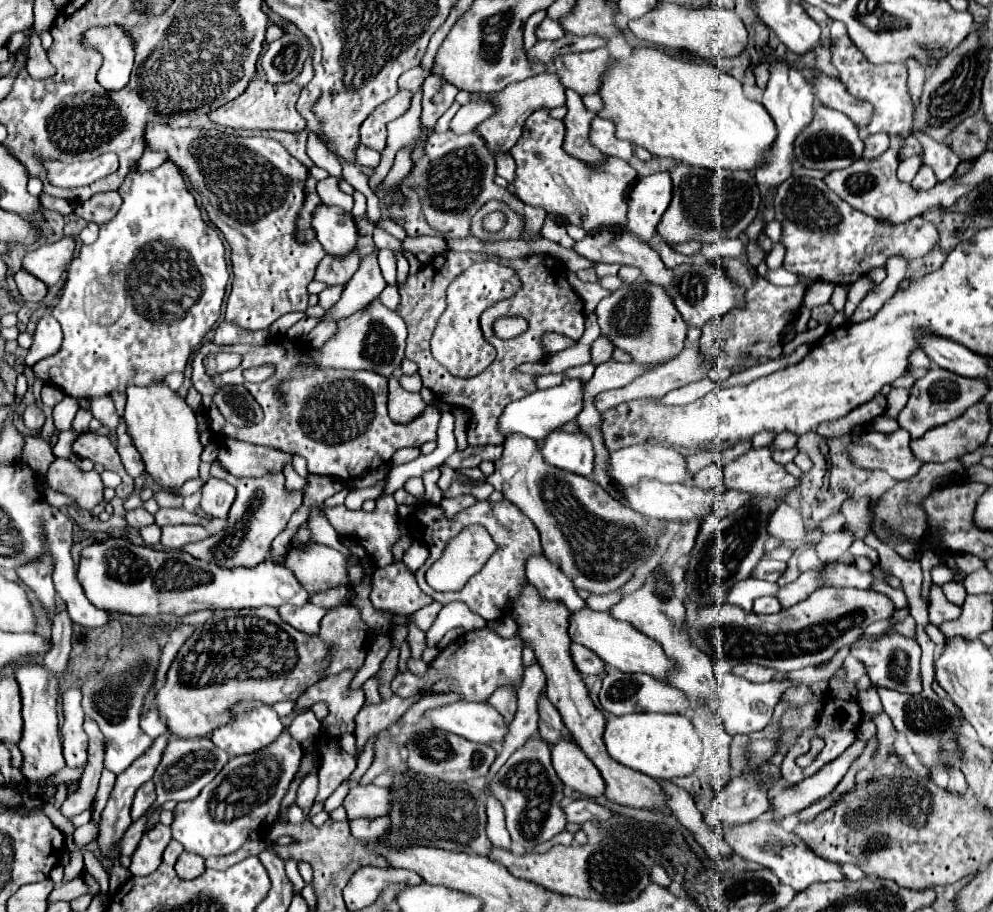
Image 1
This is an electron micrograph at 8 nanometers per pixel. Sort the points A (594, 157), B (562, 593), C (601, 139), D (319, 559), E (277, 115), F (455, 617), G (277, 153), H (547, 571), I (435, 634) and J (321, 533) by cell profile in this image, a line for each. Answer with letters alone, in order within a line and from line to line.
A
B H
C
D
E
F I
G
J

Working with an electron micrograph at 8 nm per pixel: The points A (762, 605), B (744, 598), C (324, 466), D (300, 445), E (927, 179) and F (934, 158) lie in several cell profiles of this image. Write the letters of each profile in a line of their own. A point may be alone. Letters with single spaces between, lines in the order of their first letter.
A
B
C D
E
F

